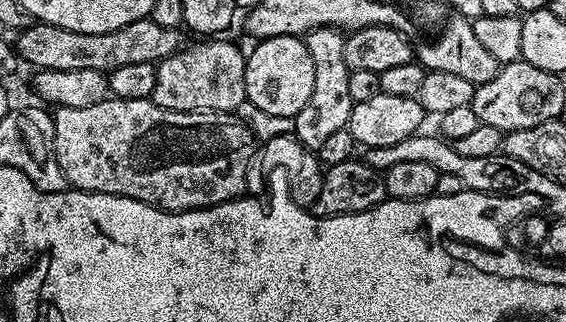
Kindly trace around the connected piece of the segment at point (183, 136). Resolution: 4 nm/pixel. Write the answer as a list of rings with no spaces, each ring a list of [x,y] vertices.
[[[108,99],[89,107],[59,107],[54,110],[55,118],[55,154],[57,163],[65,175],[68,186],[85,193],[112,193],[118,197],[137,199],[146,205],[156,205],[159,209],[178,211],[181,209],[207,209],[210,205],[220,205],[233,201],[248,192],[247,168],[253,163],[257,152],[257,139],[250,127],[238,116],[231,113],[175,113],[171,109],[163,109],[150,99]]]

